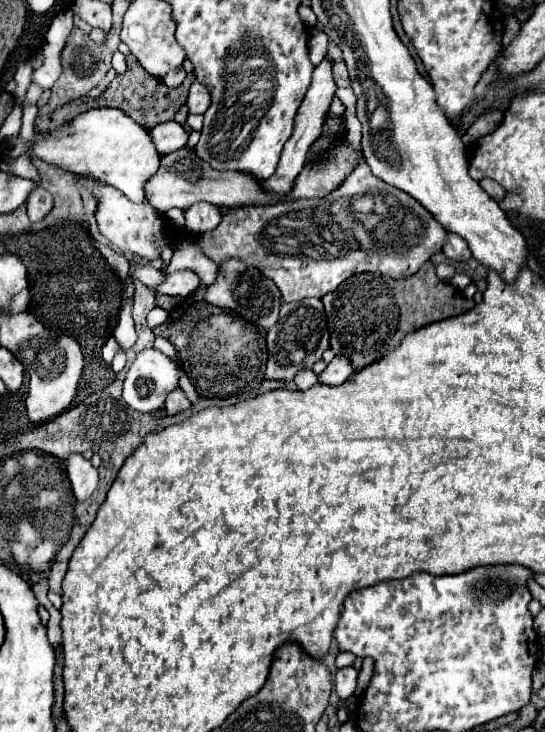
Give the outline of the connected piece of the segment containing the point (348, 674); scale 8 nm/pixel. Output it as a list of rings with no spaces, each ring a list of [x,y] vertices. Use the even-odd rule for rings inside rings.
[[[354,666],[338,668],[338,672],[334,676],[334,686],[336,686],[340,700],[346,700],[348,696],[352,696],[352,692],[356,688],[356,678],[358,678],[358,672]]]

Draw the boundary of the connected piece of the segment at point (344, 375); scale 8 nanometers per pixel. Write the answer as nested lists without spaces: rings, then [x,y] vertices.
[[[336,356],[318,378],[322,384],[340,386],[350,378],[350,362],[346,362],[346,358],[342,358],[342,356]]]

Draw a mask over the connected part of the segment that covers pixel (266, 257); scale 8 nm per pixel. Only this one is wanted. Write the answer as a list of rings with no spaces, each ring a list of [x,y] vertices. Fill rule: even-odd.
[[[362,162],[350,174],[350,178],[346,178],[326,198],[292,202],[286,206],[246,206],[246,210],[230,210],[216,232],[204,234],[196,242],[190,238],[190,242],[196,244],[218,266],[230,258],[236,258],[246,266],[258,266],[258,270],[266,268],[266,278],[274,280],[284,302],[296,302],[304,298],[322,298],[328,292],[334,292],[344,280],[360,272],[378,272],[388,274],[390,278],[412,276],[424,262],[430,260],[430,256],[442,250],[446,236],[448,230],[430,212],[426,212],[420,202],[406,192],[388,186],[384,180],[372,174],[366,162]],[[380,194],[382,206],[376,204]],[[358,216],[372,216],[370,232],[362,226]]]

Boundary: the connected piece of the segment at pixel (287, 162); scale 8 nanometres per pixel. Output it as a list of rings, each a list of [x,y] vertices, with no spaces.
[[[322,60],[316,66],[316,70],[312,74],[310,90],[306,92],[302,108],[298,108],[298,114],[296,114],[294,134],[292,134],[292,138],[284,146],[284,152],[282,152],[282,158],[280,158],[276,174],[266,180],[266,190],[276,190],[276,194],[286,194],[286,190],[290,190],[290,186],[294,184],[294,178],[300,174],[300,170],[302,170],[302,166],[304,166],[304,162],[308,158],[308,152],[310,152],[312,144],[320,138],[324,122],[326,122],[326,116],[328,116],[328,110],[330,110],[332,100],[334,100],[334,92],[338,88],[336,82],[334,82],[334,76],[332,76],[332,66],[334,66],[332,60]]]

